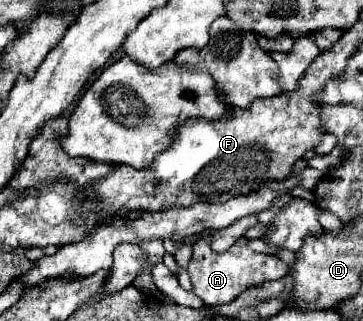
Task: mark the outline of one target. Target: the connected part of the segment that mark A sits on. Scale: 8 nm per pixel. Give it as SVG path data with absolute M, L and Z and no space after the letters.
M205 229L201 237L193 243L193 257L189 261L189 277L193 283L193 293L203 299L205 305L223 305L227 301L233 301L247 285L259 285L263 281L273 281L283 277L289 267L283 259L275 255L257 253L249 247L247 237L239 237L225 253L215 253L211 249L211 237L213 229Z

